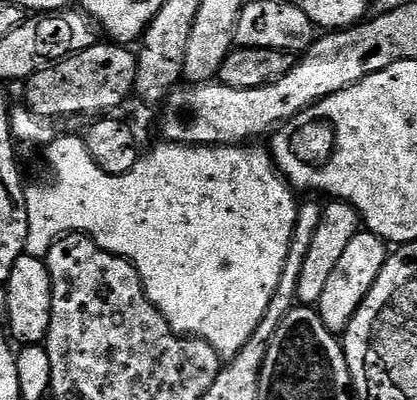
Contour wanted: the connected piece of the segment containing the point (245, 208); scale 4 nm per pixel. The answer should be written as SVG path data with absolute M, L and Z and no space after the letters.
M58 134L56 139L51 140L48 145L43 148L43 155L49 162L49 171L53 174L53 180L50 183L32 183L30 182L25 189L25 200L27 201L27 241L25 242L25 254L35 257L36 259L44 259L48 255L51 245L60 239L61 236L70 233L79 235L88 235L90 239L103 248L104 251L110 251L113 255L118 255L124 259L128 259L133 264L133 268L139 273L141 283L145 287L145 296L159 309L159 313L163 313L163 317L171 325L171 329L176 331L178 335L192 337L194 339L202 339L210 343L217 350L217 354L222 357L232 357L239 353L239 349L243 349L243 345L247 341L247 337L251 337L251 333L255 333L255 325L259 325L259 321L263 321L263 313L267 313L267 305L271 305L271 297L275 297L275 289L279 289L279 277L283 277L283 265L287 261L287 249L291 245L291 233L295 229L295 221L297 220L298 200L293 200L295 196L294 188L285 182L282 174L277 169L276 163L273 161L272 154L268 150L260 151L257 145L230 145L227 147L189 147L186 143L171 143L161 141L161 144L154 149L153 152L142 154L141 160L135 165L135 169L131 169L131 173L123 173L122 175L112 175L111 173L103 173L103 169L99 169L99 165L95 165L95 161L91 161L91 153L87 153L84 138L80 134L65 135Z

